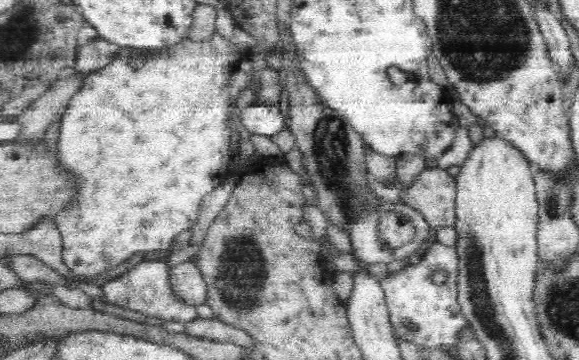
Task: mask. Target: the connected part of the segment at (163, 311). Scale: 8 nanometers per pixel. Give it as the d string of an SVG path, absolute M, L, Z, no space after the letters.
M143 259L138 265L134 265L132 269L128 269L122 275L118 275L104 283L101 288L109 303L139 311L145 315L153 315L157 318L178 322L200 319L196 308L190 308L172 298L170 282L168 282L169 269L166 259Z

